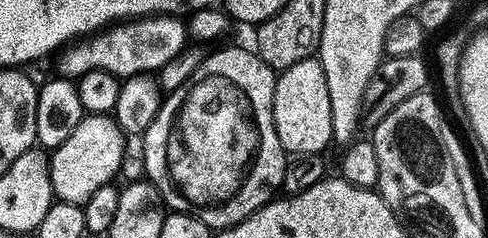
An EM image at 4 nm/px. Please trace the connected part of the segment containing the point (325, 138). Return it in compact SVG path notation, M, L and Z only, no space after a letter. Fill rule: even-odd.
M317 57L300 60L277 75L274 84L274 127L276 136L280 136L280 144L290 156L304 152L322 154L325 146L331 145L334 137L332 100L324 68Z

